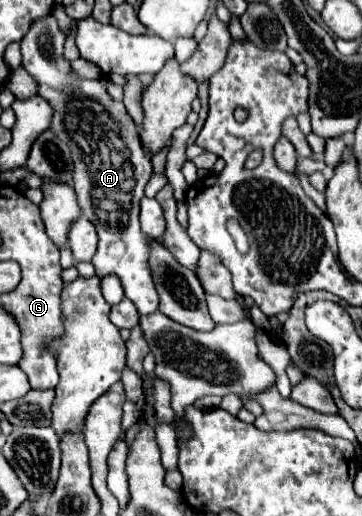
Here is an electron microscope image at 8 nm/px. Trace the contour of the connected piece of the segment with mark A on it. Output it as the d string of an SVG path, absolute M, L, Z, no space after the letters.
M56 18L38 20L32 32L24 36L22 66L38 82L38 96L42 96L54 110L50 130L68 144L74 162L74 190L82 214L96 224L98 250L92 258L96 274L102 278L114 274L122 280L126 298L134 302L140 314L158 310L158 294L152 282L148 264L150 244L140 230L140 200L152 176L152 164L140 148L138 128L128 116L122 102L116 102L106 92L100 80L88 80L72 72L64 58L64 32Z

